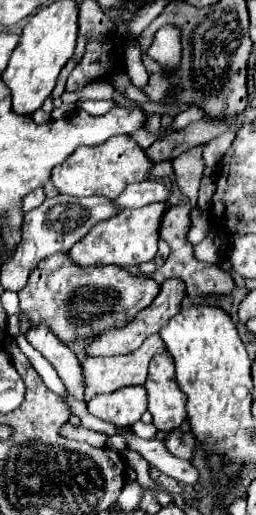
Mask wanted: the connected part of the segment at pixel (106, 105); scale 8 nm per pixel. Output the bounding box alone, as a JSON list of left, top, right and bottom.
[79,100,115,116]

